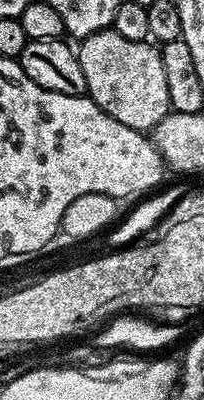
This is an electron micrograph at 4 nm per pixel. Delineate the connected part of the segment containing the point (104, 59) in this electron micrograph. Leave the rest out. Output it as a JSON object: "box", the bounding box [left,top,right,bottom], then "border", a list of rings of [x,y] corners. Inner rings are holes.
{"box":[76,27,172,132],"border":[[[108,27],[86,37],[77,45],[76,51],[80,70],[84,70],[86,95],[96,102],[96,106],[100,106],[100,110],[116,118],[116,122],[124,122],[124,126],[132,126],[137,132],[146,132],[154,129],[172,111],[168,98],[168,82],[164,78],[162,53],[153,43],[145,40],[132,42],[132,38],[123,38],[121,34],[114,32],[113,27]]]}

